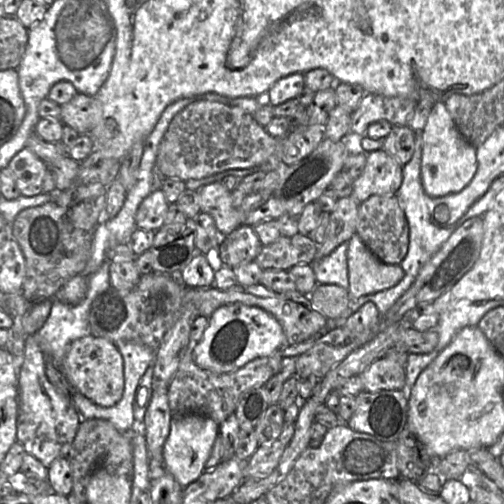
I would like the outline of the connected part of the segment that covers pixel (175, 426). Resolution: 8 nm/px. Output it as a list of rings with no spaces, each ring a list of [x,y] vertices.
[[[194,413],[173,415],[170,433],[163,447],[163,458],[168,472],[180,486],[187,487],[195,482],[205,471],[205,464],[219,434],[219,424],[213,419]]]

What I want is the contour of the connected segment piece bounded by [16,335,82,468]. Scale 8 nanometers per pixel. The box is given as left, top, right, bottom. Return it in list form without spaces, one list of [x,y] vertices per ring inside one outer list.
[[[35,335],[26,338],[24,344],[24,361],[18,374],[18,415],[17,415],[17,441],[27,454],[34,456],[46,468],[58,458],[66,458],[70,451],[82,419],[71,403],[69,397],[60,395],[49,382],[45,374],[45,355],[41,351]]]

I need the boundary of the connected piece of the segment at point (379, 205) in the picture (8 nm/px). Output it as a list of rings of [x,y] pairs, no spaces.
[[[372,195],[358,211],[357,234],[381,262],[400,265],[409,248],[409,225],[396,195]]]

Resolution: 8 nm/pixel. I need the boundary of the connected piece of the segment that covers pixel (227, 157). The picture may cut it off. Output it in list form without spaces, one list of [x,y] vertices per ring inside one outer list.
[[[196,100],[172,119],[160,142],[156,166],[164,177],[184,182],[206,178],[230,169],[254,168],[273,155],[281,160],[283,139],[268,134],[266,128],[240,107]]]

